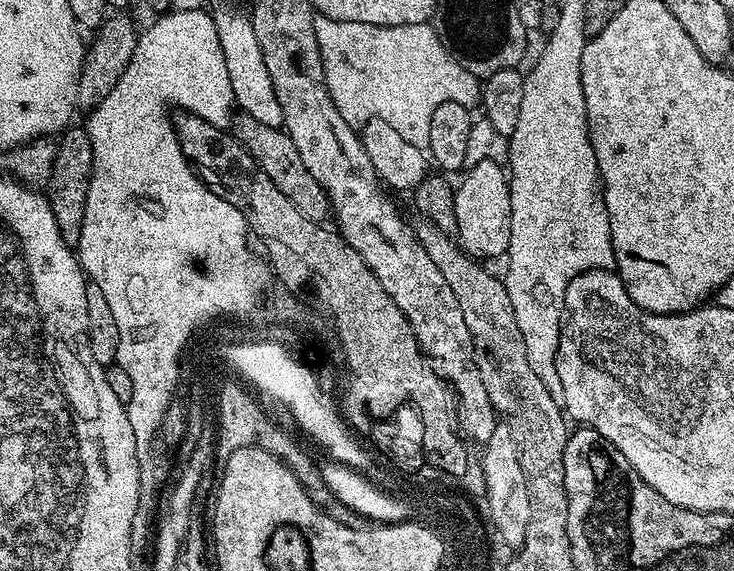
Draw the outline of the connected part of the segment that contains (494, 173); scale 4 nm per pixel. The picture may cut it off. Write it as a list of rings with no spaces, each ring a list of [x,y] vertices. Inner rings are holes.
[[[483,160],[471,165],[463,176],[464,181],[454,188],[455,235],[458,243],[469,256],[481,262],[489,262],[495,256],[503,257],[510,246],[509,173],[497,161]]]

